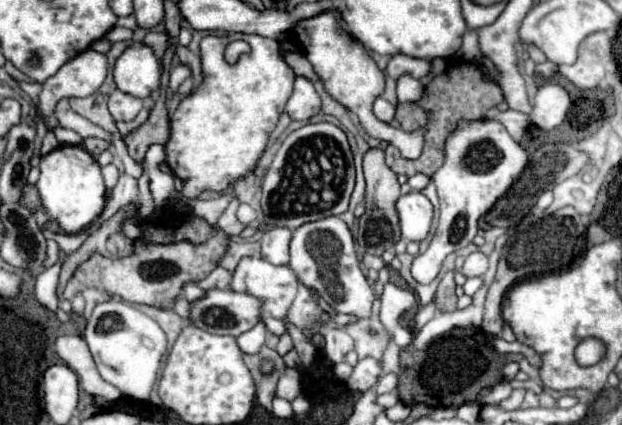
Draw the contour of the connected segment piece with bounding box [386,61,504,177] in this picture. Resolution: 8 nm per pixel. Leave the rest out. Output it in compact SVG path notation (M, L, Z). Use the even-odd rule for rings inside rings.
M452 61L446 69L444 75L434 77L428 87L424 89L424 95L416 103L398 103L396 107L396 119L400 121L404 131L416 131L424 129L424 149L418 159L404 159L400 151L394 145L388 145L386 149L386 165L394 173L404 173L404 175L432 175L444 161L444 141L446 135L456 127L458 119L484 119L486 111L500 103L502 91L496 83L482 79L480 69L474 63L466 61Z

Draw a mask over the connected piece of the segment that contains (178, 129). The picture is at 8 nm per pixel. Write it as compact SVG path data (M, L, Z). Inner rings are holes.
M230 33L228 37L216 37L208 35L200 43L202 51L202 75L204 81L180 101L176 111L170 117L170 139L164 145L166 147L166 163L172 169L172 173L184 181L182 197L196 199L202 191L224 191L228 185L234 185L236 181L244 179L248 173L252 173L268 145L268 137L272 129L276 127L284 105L292 93L294 85L294 71L280 55L280 47L276 39L260 37L260 35L246 35L246 33ZM242 39L252 47L252 53L240 55L240 59L230 65L224 59L224 49L230 41Z

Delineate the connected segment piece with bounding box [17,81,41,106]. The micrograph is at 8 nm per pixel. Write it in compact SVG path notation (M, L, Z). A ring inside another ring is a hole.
M17 81L18 86L29 95L29 97L33 100L33 102L38 106L39 103L39 92L41 91L41 84L35 83L27 83L24 81Z

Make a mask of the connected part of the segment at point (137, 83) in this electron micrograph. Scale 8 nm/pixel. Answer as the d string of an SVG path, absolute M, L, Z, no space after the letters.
M130 45L116 59L114 81L120 91L146 99L160 85L162 65L148 45Z

